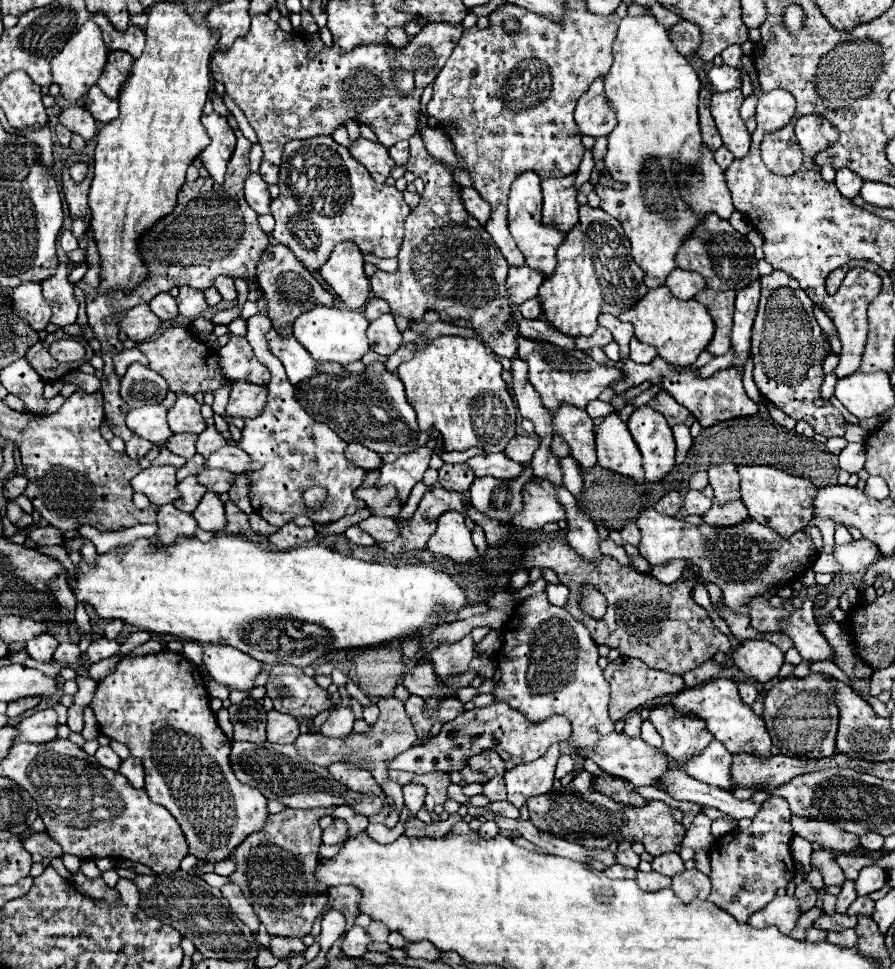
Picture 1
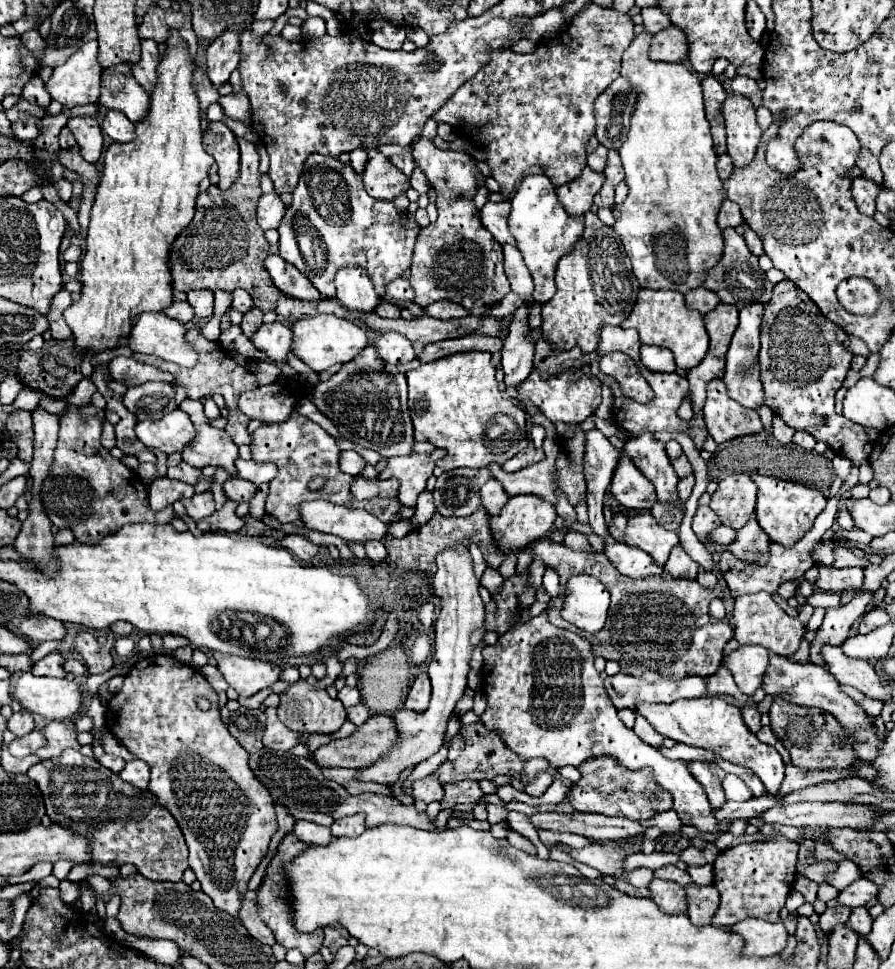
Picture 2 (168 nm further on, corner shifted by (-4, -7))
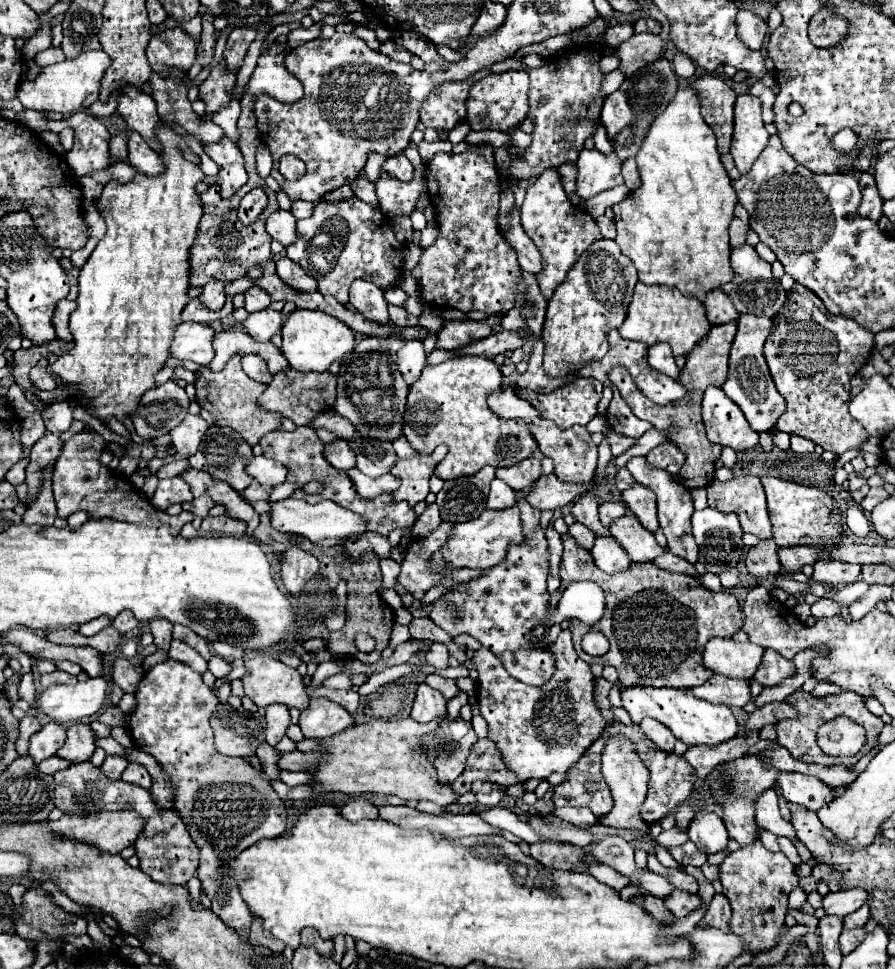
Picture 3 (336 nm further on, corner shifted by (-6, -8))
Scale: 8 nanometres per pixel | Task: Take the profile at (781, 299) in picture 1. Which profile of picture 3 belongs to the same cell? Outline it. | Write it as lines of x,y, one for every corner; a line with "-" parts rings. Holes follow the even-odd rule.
795,284
787,292
781,314
773,318
773,330
765,342
765,360
771,378
787,402
787,412
781,414
775,428
803,436
839,456
851,448
861,448
869,434
847,412
849,380
869,360
871,352
871,332
859,328
853,320
831,316
811,290

